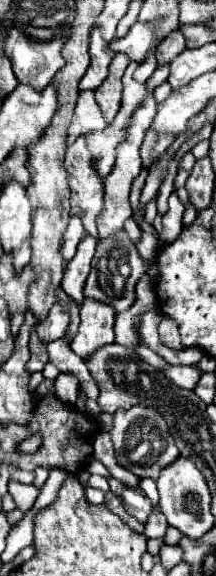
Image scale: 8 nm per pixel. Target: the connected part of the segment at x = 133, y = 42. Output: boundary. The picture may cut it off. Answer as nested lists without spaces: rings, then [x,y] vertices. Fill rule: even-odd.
[[[156,21],[156,23],[136,23],[134,27],[130,27],[130,31],[128,31],[126,37],[114,39],[114,41],[110,43],[112,51],[114,51],[114,53],[122,51],[122,53],[126,53],[132,61],[138,59],[138,63],[142,63],[144,57],[148,55],[148,51],[158,43],[156,35],[152,35],[158,25],[160,25],[158,21]]]

